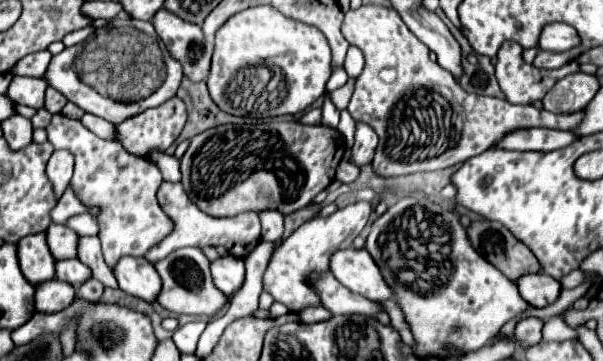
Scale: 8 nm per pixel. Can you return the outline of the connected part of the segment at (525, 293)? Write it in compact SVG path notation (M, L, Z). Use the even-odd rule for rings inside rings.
M528 274L518 280L518 290L530 306L546 308L560 298L562 284L548 274Z

